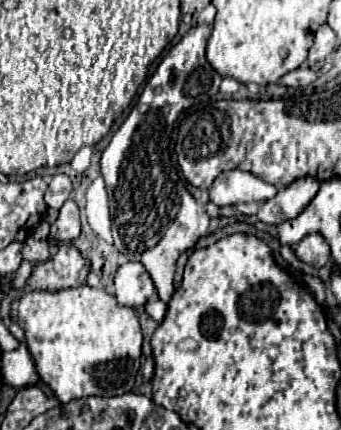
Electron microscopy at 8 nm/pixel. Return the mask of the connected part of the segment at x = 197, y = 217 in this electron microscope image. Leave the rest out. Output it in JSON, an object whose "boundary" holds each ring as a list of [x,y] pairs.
{"boundary":[[[202,23],[194,25],[170,51],[162,57],[158,69],[146,83],[138,103],[132,107],[128,119],[120,125],[120,129],[114,133],[112,141],[102,153],[100,167],[102,177],[106,181],[106,191],[110,195],[110,213],[112,213],[112,237],[114,245],[120,253],[124,253],[130,261],[140,261],[146,271],[150,273],[156,291],[164,303],[170,301],[174,293],[174,267],[180,253],[194,247],[196,241],[210,231],[210,217],[206,215],[204,207],[196,203],[196,199],[186,189],[186,179],[182,177],[178,165],[172,161],[168,145],[170,145],[170,133],[174,129],[174,121],[178,115],[200,101],[210,101],[218,93],[222,77],[212,69],[212,65],[206,59],[206,39],[210,37],[212,27]]]}

